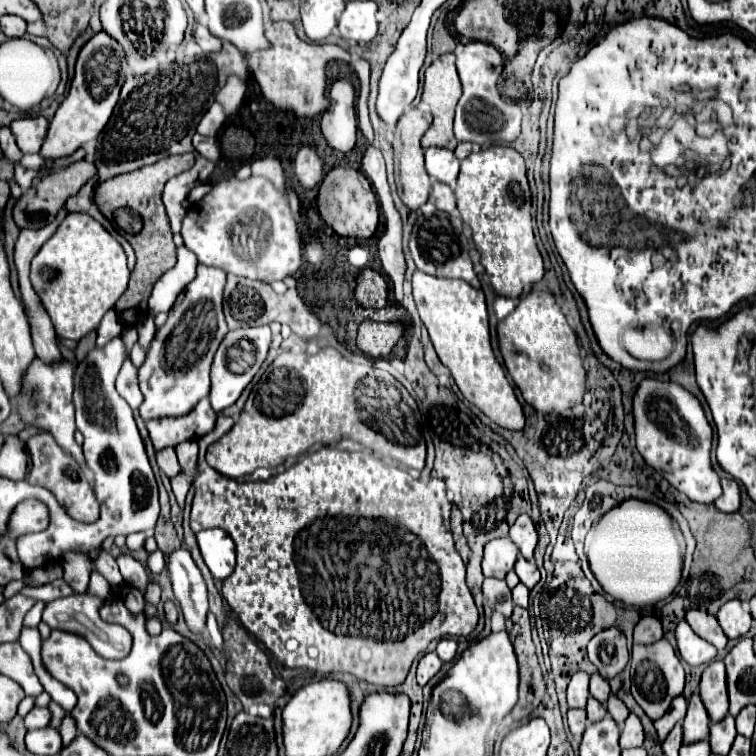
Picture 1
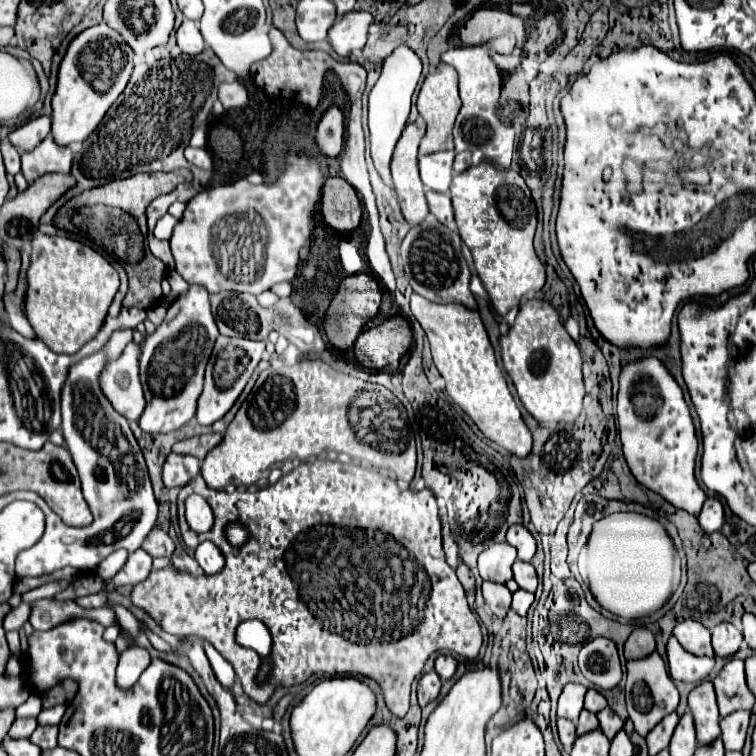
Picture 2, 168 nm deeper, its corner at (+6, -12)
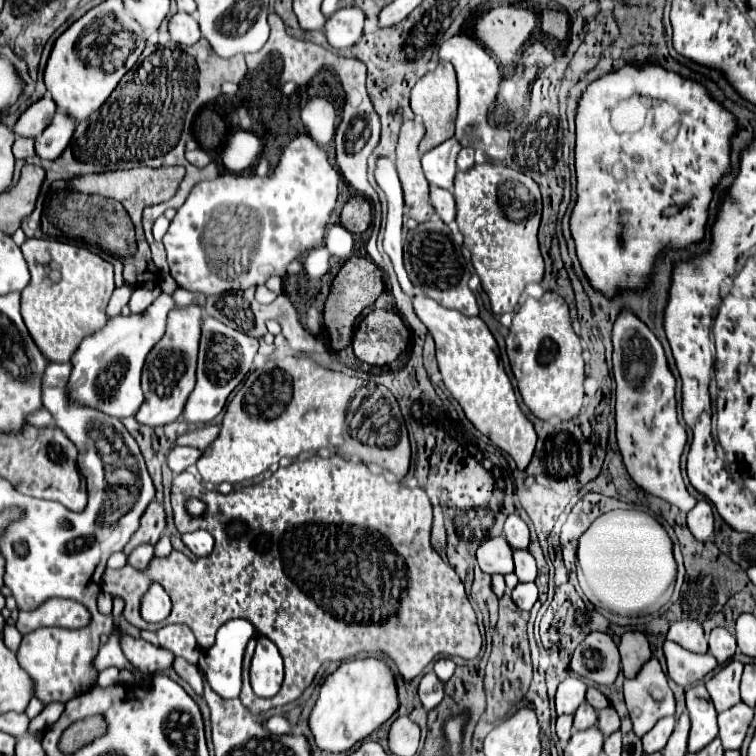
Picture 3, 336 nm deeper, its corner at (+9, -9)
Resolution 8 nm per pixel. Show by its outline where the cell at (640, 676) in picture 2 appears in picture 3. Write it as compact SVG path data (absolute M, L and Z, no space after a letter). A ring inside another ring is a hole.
M655 657L643 665L635 679L627 679L623 689L637 737L643 737L659 719L675 713L673 691Z

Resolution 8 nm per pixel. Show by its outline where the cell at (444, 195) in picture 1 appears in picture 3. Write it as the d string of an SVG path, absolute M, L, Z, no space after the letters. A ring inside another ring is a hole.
M431 187L431 203L433 203L437 215L445 223L451 223L455 219L455 199L453 199L451 191L439 189L439 187Z

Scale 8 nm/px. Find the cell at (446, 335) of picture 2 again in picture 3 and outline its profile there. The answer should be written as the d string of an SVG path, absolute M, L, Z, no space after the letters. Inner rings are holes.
M415 297L413 307L435 339L439 371L443 373L443 383L449 393L459 401L475 429L487 435L499 449L507 451L517 463L517 469L523 471L533 457L537 433L533 423L517 405L511 379L499 359L499 345L489 327L479 317L465 317L427 297Z

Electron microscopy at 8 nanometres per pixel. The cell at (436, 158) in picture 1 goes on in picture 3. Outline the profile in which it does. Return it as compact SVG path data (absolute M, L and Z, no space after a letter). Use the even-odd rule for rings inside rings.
M453 137L431 149L421 157L421 165L425 171L425 177L429 181L429 196L431 200L431 187L443 187L447 191L453 190L453 181L457 173L457 155L461 151L459 141Z

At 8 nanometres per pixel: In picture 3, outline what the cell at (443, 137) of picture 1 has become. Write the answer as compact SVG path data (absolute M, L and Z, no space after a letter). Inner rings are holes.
M439 61L435 71L423 75L415 83L415 87L411 91L411 109L415 115L423 117L423 123L427 129L427 133L419 145L421 153L427 153L433 147L437 147L439 143L443 143L445 139L453 137L455 117L457 117L457 79L455 79L455 69L449 61Z

